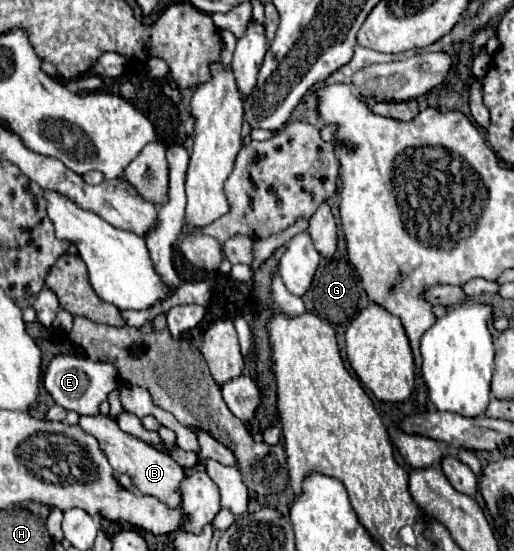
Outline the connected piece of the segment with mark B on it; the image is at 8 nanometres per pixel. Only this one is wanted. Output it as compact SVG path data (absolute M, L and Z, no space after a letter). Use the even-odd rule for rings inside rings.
M95 414L95 416L81 416L79 418L79 426L83 428L83 432L91 434L97 438L99 442L99 448L103 450L103 454L107 456L111 468L119 474L127 474L131 476L131 482L133 486L141 492L141 494L149 494L149 496L155 496L167 504L171 504L171 508L179 506L179 484L185 476L185 470L165 452L159 452L155 450L153 446L125 434L115 420L111 420L109 416L103 416L103 414Z

